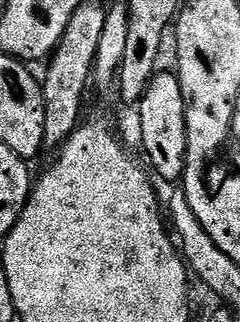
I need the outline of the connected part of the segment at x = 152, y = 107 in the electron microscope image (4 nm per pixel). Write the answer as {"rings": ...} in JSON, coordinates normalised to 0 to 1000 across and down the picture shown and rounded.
{"rings":[[[646,230],[625,248],[617,276],[571,323],[575,394],[592,404],[592,469],[608,478],[621,528],[675,556],[742,562],[775,522],[775,317],[738,230],[675,230]]]}

